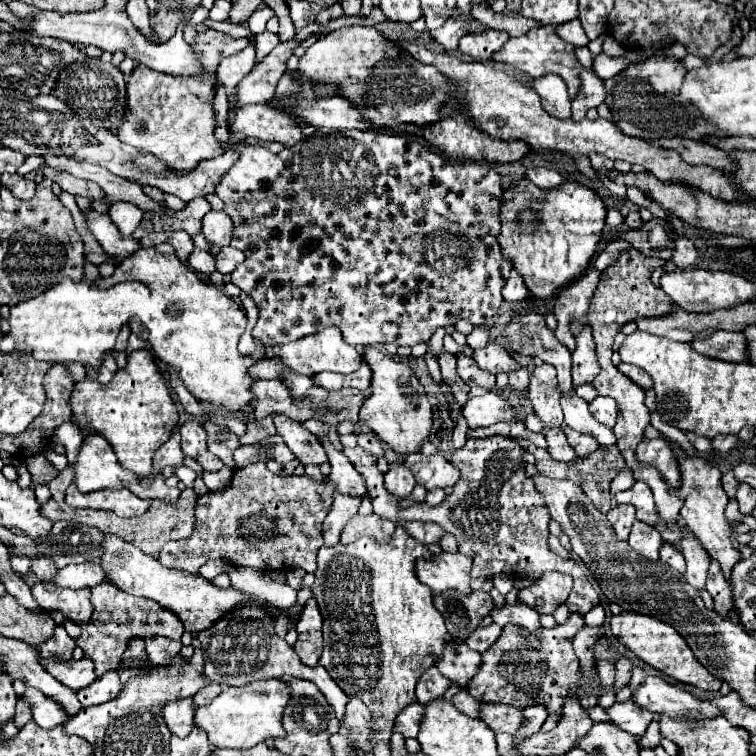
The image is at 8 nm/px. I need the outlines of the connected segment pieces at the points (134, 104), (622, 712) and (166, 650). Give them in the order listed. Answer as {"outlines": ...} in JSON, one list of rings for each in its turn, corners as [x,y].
{"outlines":[[[[137,64],[127,78],[127,106],[117,128],[117,138],[141,152],[151,152],[155,158],[165,162],[171,172],[189,174],[203,160],[225,152],[213,136],[213,96],[213,80],[177,80]]],[[[631,700],[625,702],[615,702],[611,708],[605,710],[611,718],[613,724],[617,724],[621,730],[633,734],[633,736],[643,736],[649,722],[653,720],[651,712],[645,712],[643,708],[637,708],[631,704]]],[[[155,636],[155,638],[145,638],[145,646],[147,656],[149,656],[149,662],[151,664],[163,664],[163,662],[169,662],[173,656],[177,656],[183,648],[181,640],[167,640],[167,638],[161,638],[161,636]]]]}

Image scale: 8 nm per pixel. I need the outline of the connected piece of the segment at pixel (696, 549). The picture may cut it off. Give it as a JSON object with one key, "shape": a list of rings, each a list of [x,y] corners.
{"shape":[[[683,528],[683,540],[681,542],[681,554],[687,560],[687,570],[685,570],[685,580],[689,584],[693,584],[695,588],[703,588],[705,586],[705,576],[707,576],[707,568],[709,568],[709,554],[705,552],[703,544],[699,540],[695,540],[695,536]]]}

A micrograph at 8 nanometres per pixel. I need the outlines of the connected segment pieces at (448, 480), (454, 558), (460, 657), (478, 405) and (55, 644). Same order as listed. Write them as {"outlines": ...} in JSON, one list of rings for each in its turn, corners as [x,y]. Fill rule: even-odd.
{"outlines":[[[[407,454],[403,466],[409,468],[417,484],[425,486],[427,490],[447,488],[459,480],[459,470],[441,454],[433,454],[433,456]]],[[[443,552],[435,560],[417,560],[419,580],[431,588],[435,596],[445,590],[471,594],[471,560],[467,556]]],[[[455,640],[445,642],[443,654],[437,656],[435,660],[439,672],[463,688],[467,680],[475,676],[479,664],[481,664],[481,654],[473,652],[465,642],[455,642]]],[[[487,392],[483,396],[471,398],[463,408],[463,416],[465,416],[469,428],[491,426],[501,420],[515,422],[515,410],[513,410],[511,402],[501,398],[495,392]]],[[[57,626],[53,636],[45,640],[45,644],[41,644],[37,648],[43,656],[49,656],[49,654],[57,654],[61,660],[69,660],[73,650],[75,650],[75,640],[65,632],[63,626]]]]}

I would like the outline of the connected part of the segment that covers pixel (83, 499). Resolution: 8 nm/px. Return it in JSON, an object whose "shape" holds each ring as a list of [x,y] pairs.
{"shape":[[[73,482],[67,488],[65,502],[73,508],[95,508],[95,510],[111,510],[117,516],[141,516],[147,512],[151,500],[137,498],[131,490],[97,490],[97,492],[79,492],[77,484]]]}

